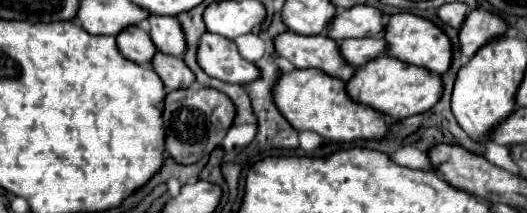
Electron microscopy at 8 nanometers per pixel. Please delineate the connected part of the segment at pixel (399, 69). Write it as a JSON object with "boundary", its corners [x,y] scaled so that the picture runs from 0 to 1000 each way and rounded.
{"boundary":[[[717,258],[698,305],[672,333],[668,371],[657,380],[657,437],[676,484],[706,502],[710,521],[732,549],[770,559],[824,502],[824,484],[839,446],[839,380],[835,380],[835,352],[824,352],[805,315],[774,305],[740,258]]]}

